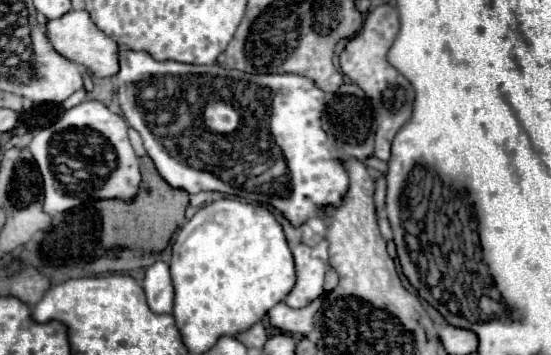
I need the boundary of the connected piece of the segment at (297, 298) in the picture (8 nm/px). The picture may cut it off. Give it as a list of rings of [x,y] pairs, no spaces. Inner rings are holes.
[[[296,245],[292,249],[294,261],[296,261],[296,285],[294,289],[286,295],[284,303],[290,307],[306,307],[314,299],[322,295],[322,285],[324,285],[324,273],[326,273],[326,263],[318,257],[312,257],[312,251],[308,245]]]

